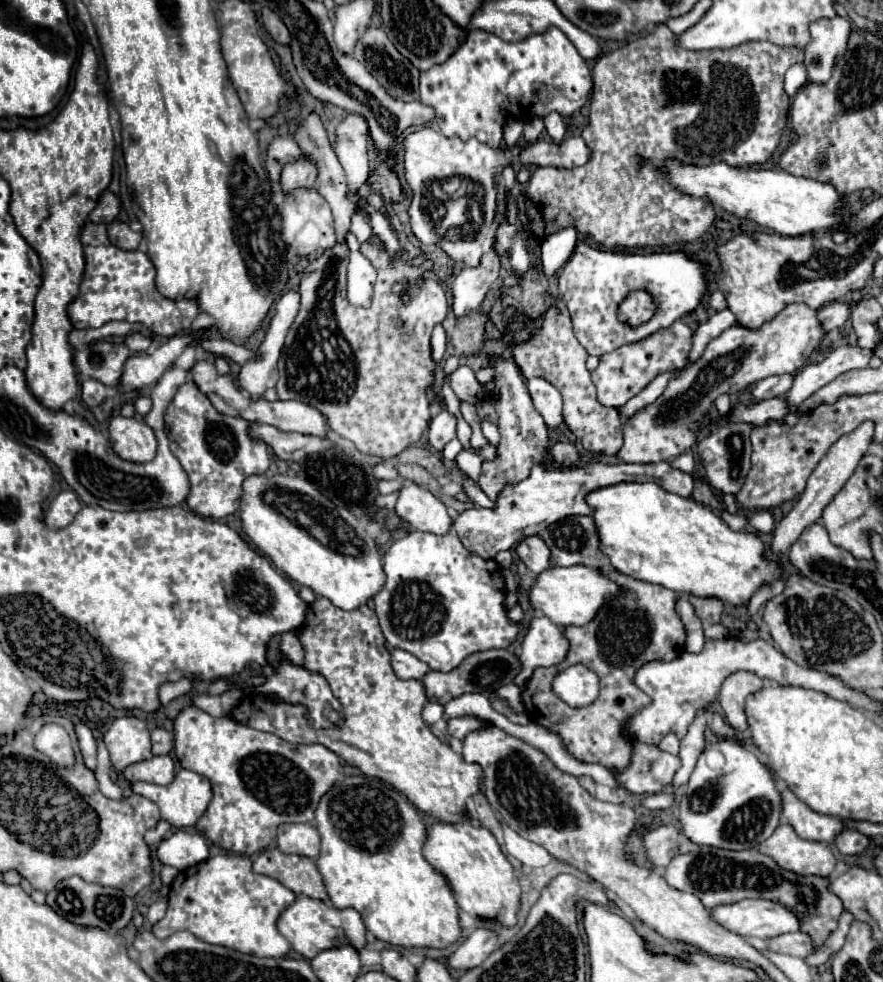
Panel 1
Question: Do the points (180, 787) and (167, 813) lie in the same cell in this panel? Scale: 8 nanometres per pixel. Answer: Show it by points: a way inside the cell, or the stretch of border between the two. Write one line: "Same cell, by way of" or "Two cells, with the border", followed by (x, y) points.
Same cell, by way of (174, 810)

